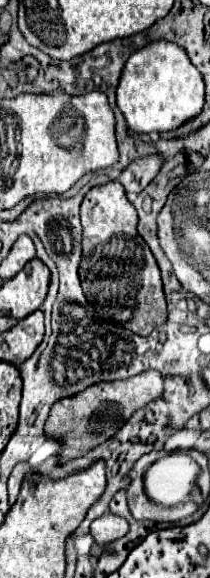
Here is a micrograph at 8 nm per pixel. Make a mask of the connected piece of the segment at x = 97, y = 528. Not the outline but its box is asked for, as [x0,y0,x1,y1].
[91,514,129,544]

